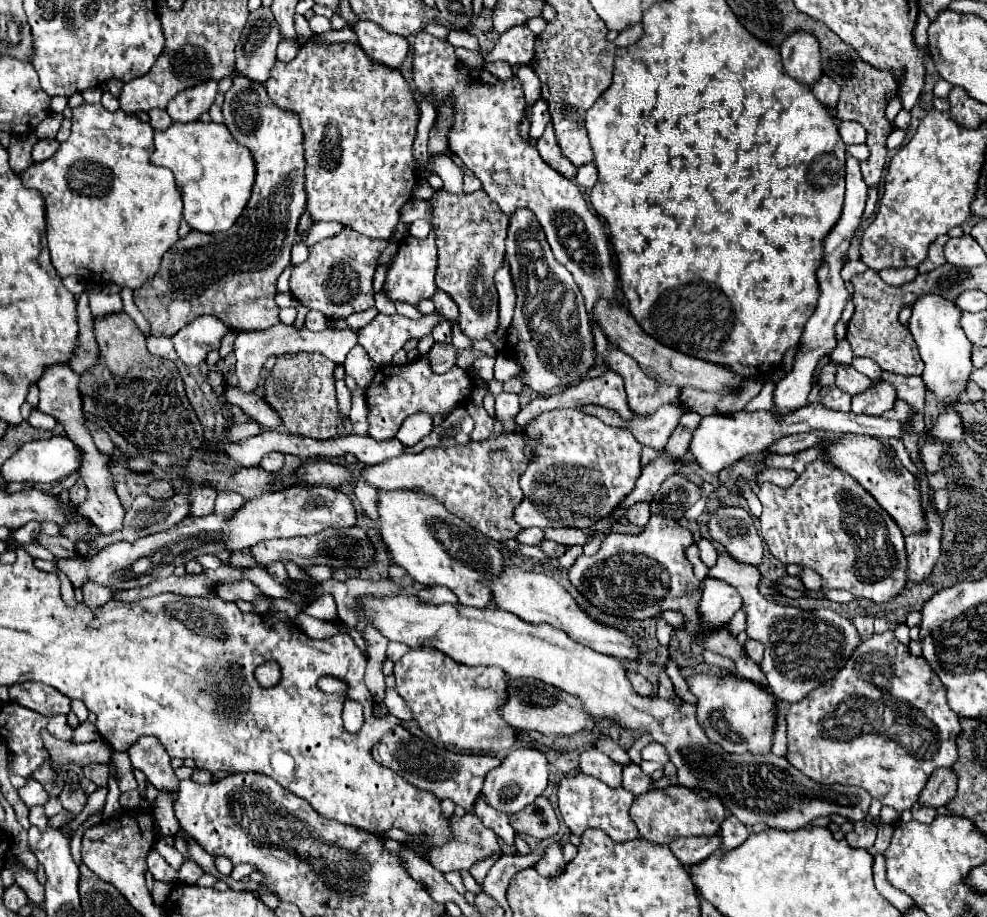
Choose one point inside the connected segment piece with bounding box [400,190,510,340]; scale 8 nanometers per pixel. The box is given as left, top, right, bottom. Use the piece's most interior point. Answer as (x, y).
(469, 229)

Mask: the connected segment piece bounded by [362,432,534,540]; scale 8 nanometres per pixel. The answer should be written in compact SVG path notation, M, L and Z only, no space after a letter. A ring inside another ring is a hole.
M524 432L500 434L500 436L490 436L488 440L482 440L482 442L468 442L464 446L450 446L444 450L442 448L424 448L418 454L402 454L402 458L390 458L376 466L368 466L366 470L362 470L362 476L374 488L384 488L384 490L414 488L414 490L432 494L440 502L444 502L446 508L454 516L462 518L474 530L482 532L484 536L488 536L492 540L508 540L508 538L516 538L516 534L520 532L520 526L514 522L512 512L514 512L514 506L518 506L518 502L522 500L522 488L518 484L518 478L524 474L524 470L528 468L528 462L530 462L530 458L526 456L528 446L534 446L534 438L526 438Z

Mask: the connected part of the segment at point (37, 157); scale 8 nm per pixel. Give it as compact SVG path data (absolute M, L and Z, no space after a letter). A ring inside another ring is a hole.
M38 140L36 146L32 148L32 160L34 162L44 162L46 158L50 158L56 150L58 150L58 142L56 140Z

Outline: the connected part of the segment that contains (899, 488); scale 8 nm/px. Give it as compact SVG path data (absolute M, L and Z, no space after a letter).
M844 434L836 440L830 440L826 444L828 448L828 462L842 468L848 472L852 478L856 478L874 498L876 502L894 518L898 528L902 530L904 536L910 534L922 534L926 526L926 516L920 504L920 494L918 494L918 478L910 474L902 462L898 460L894 448L886 446L882 440L872 438L872 436L860 436L860 434Z

